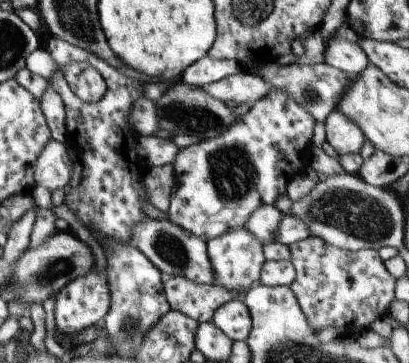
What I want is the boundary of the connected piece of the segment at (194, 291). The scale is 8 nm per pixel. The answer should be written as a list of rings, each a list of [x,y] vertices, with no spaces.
[[[163,275],[163,289],[170,309],[193,318],[197,323],[212,321],[215,312],[226,303],[238,299],[245,290],[234,292],[220,285],[192,282],[183,276]]]

